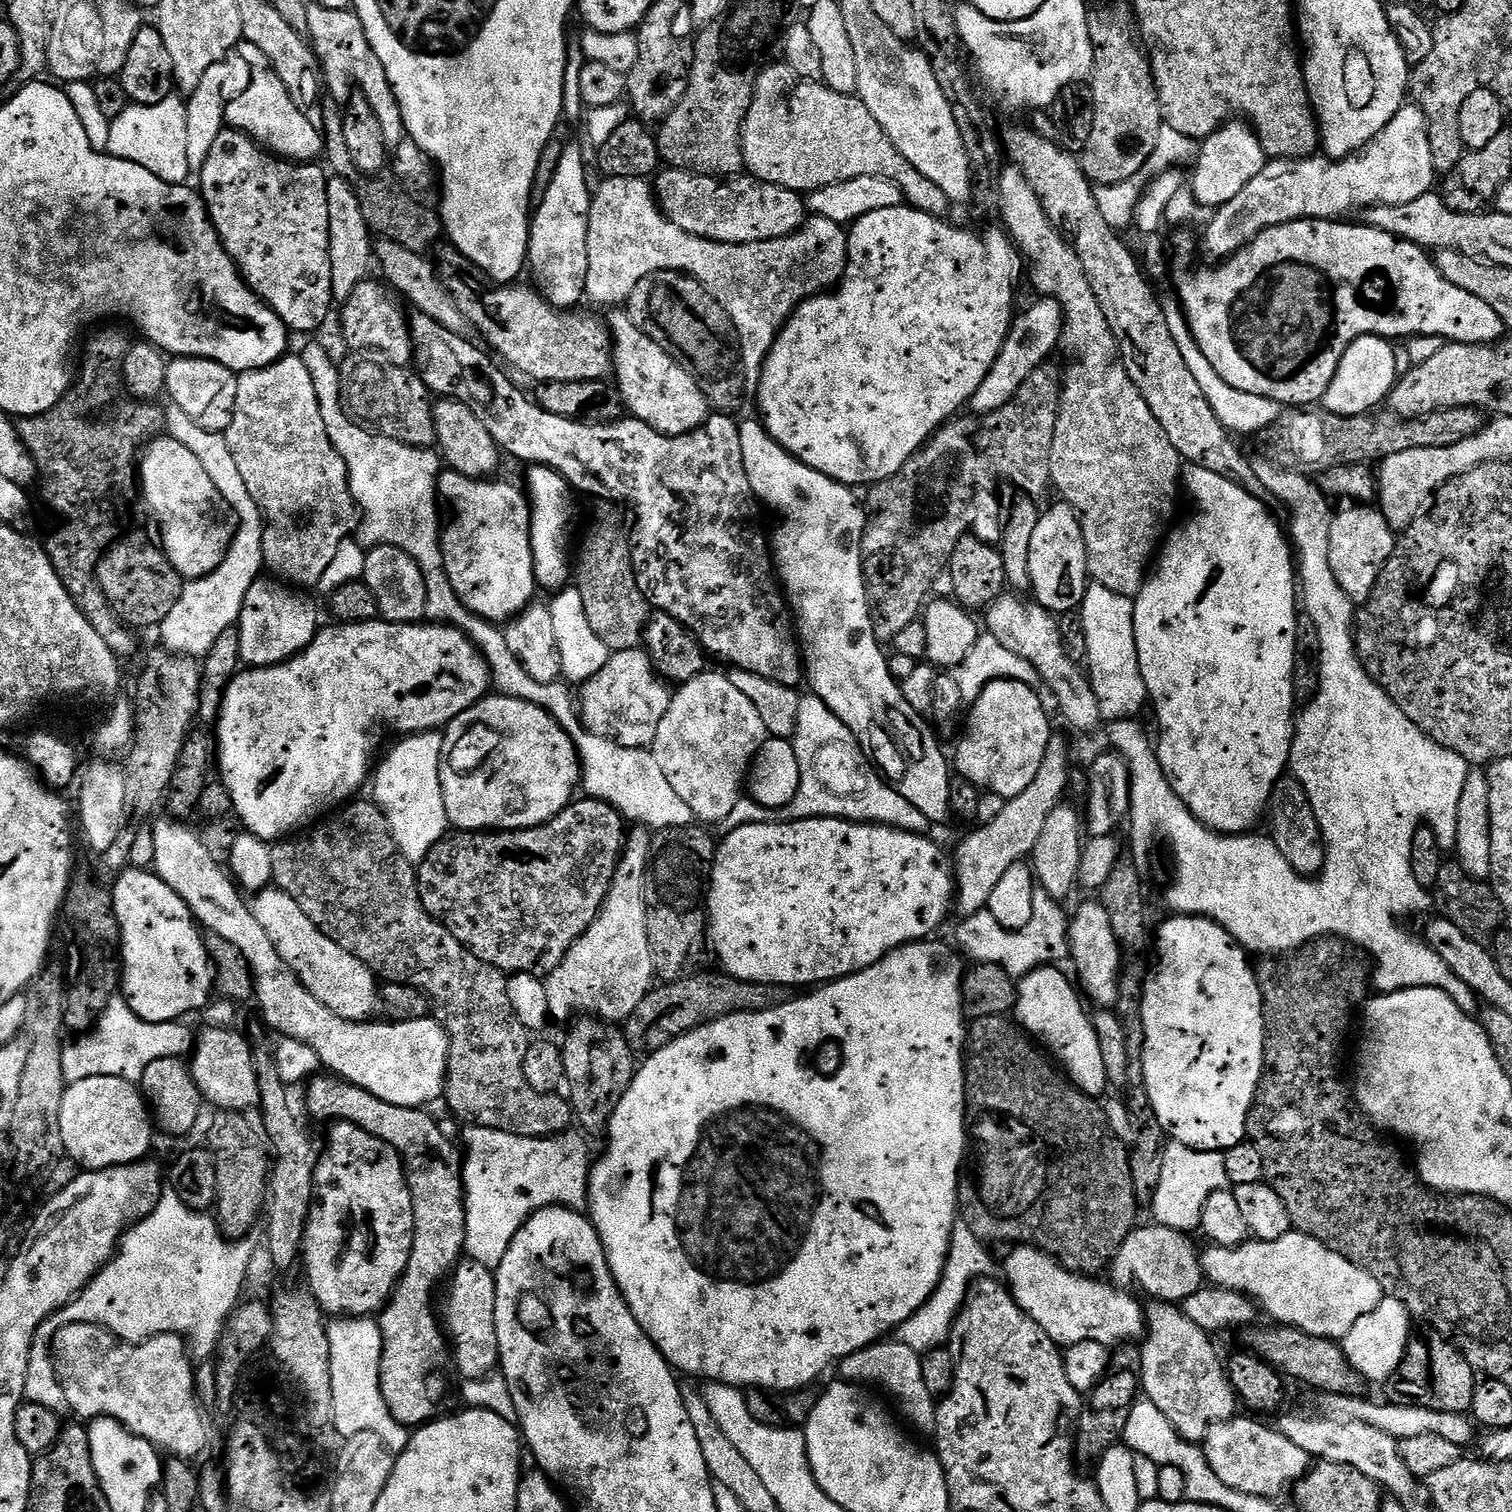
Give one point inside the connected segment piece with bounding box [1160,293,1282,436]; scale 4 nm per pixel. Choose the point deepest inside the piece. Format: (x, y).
(1239, 412)

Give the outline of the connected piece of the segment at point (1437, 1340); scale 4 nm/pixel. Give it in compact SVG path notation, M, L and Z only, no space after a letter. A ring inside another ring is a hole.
M1428 1330L1425 1336L1418 1336L1409 1339L1408 1350L1404 1353L1404 1361L1386 1382L1387 1403L1418 1406L1439 1412L1471 1413L1474 1390L1478 1383L1476 1369L1470 1366L1470 1362L1466 1362L1460 1349L1441 1332Z

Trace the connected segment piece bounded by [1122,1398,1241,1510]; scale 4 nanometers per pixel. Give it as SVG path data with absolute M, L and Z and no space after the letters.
M1147 1398L1137 1399L1133 1405L1133 1412L1130 1414L1129 1421L1126 1422L1122 1440L1135 1455L1145 1456L1160 1468L1182 1470L1184 1481L1188 1486L1187 1499L1193 1504L1213 1504L1222 1510L1228 1510L1232 1500L1241 1499L1238 1490L1230 1490L1230 1486L1226 1486L1226 1482L1222 1482L1222 1478L1218 1478L1218 1474L1214 1474L1203 1447L1197 1446L1191 1440L1184 1439L1179 1432L1174 1431L1166 1414L1162 1414L1162 1410L1158 1410L1158 1406L1154 1406L1154 1402Z

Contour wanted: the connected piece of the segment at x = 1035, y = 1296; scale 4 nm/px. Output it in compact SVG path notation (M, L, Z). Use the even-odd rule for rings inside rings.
M1016 1246L1009 1252L1012 1253L1005 1258L1004 1264L1002 1260L1002 1276L1004 1272L1003 1279L1012 1299L1058 1346L1080 1342L1115 1346L1123 1340L1139 1341L1145 1335L1146 1308L1132 1294L1111 1283L1099 1284L1099 1279L1063 1268L1041 1248Z

